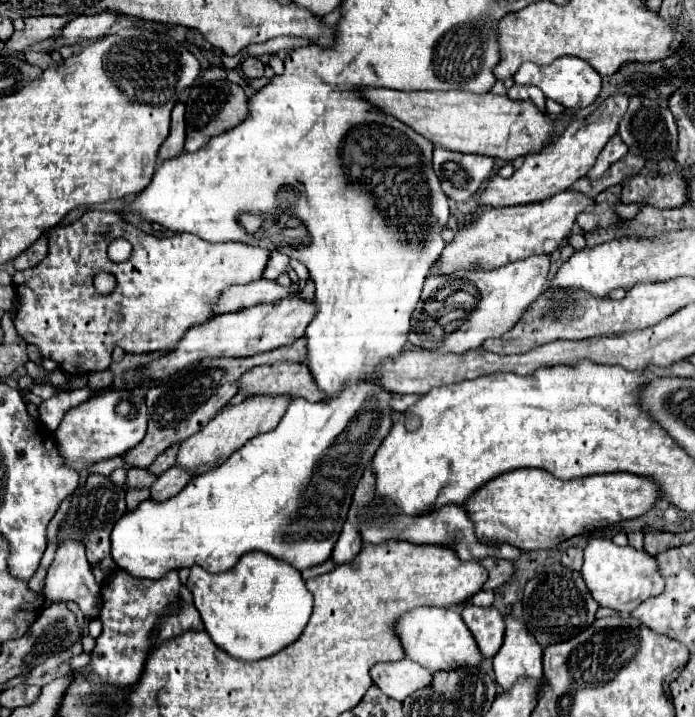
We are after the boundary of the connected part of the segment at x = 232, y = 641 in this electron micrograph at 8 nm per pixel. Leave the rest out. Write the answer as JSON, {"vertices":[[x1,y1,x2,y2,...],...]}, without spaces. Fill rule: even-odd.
{"vertices":[[264,552,244,554,236,566,220,574,192,566,186,586,194,594,194,606,212,642,232,658,246,662,274,656,290,646,304,632,312,614,312,594,300,572]]}

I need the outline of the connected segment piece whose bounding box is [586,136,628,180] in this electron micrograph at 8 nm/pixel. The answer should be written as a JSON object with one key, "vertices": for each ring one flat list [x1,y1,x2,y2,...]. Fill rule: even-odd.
{"vertices":[[614,136,614,138,604,146,604,150,600,152,596,164,590,168,590,172,588,172,586,176,588,176,590,180,598,180,614,162,618,162,622,156,626,156,626,152,628,152,628,146,626,146,618,136]]}

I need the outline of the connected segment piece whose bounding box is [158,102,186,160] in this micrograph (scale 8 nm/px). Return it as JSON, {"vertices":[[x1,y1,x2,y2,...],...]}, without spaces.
{"vertices":[[176,104,172,110,172,128,170,128,170,136,164,140,164,144,158,150,158,158,160,160,168,160,174,158,178,154,184,152,184,140,186,140,186,132,184,132,184,104]]}

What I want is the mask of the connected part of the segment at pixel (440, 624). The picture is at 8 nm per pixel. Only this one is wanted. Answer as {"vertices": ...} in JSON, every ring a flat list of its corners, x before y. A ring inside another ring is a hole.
{"vertices":[[418,608,406,612,398,620,398,636,406,648,406,658,422,664,430,672,454,670,462,666,480,666,484,656,478,650,474,636,462,622,460,612,454,608]]}

